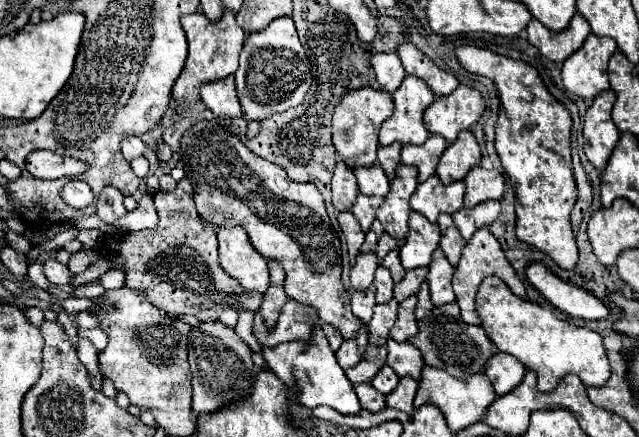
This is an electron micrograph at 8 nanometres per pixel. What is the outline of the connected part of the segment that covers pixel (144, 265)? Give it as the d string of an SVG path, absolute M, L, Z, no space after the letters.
M183 178L173 192L159 190L153 200L159 214L157 228L127 232L117 248L105 246L97 262L75 276L75 286L95 282L111 268L123 268L127 276L125 286L143 292L155 306L161 306L171 316L183 316L197 308L233 306L245 290L221 268L215 228L199 220L193 204L191 182Z

